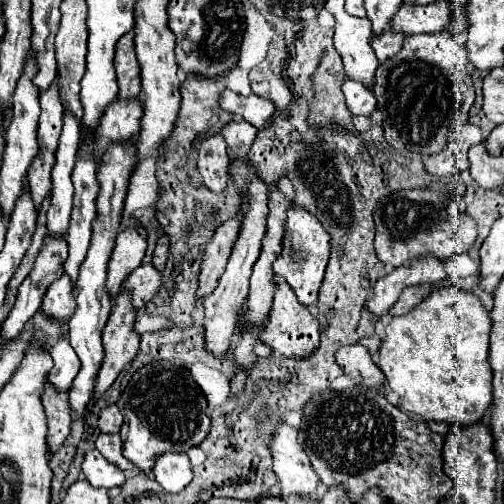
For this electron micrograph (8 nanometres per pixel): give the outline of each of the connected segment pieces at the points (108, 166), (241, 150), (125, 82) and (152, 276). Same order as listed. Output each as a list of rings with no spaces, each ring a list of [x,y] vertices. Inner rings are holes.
[[[134,141],[128,143],[120,143],[112,145],[100,167],[98,167],[98,183],[100,183],[100,193],[98,193],[98,219],[92,227],[92,245],[88,249],[88,255],[80,267],[80,275],[76,281],[76,301],[78,301],[78,309],[70,321],[70,345],[76,351],[76,355],[82,361],[82,369],[74,379],[72,389],[68,391],[68,399],[70,399],[70,409],[74,413],[74,417],[84,417],[88,403],[94,395],[94,383],[96,383],[96,375],[100,371],[100,363],[104,361],[104,347],[102,347],[102,331],[104,331],[104,323],[108,321],[110,309],[112,309],[112,299],[106,291],[106,265],[110,259],[110,253],[114,249],[114,239],[118,233],[118,225],[120,225],[120,215],[122,215],[122,205],[126,199],[126,191],[128,191],[128,179],[132,175],[132,169],[136,165],[136,149],[134,149]]]
[[[232,121],[232,123],[224,125],[222,135],[224,135],[224,139],[226,139],[230,159],[246,157],[246,153],[248,153],[250,147],[252,147],[252,141],[254,141],[256,133],[258,133],[258,129],[256,129],[254,125],[250,125],[248,121],[242,121],[242,123]]]
[[[134,31],[126,33],[116,43],[114,67],[118,79],[118,99],[138,99],[142,87],[140,87],[140,65],[134,49]]]
[[[144,263],[136,271],[132,271],[132,275],[124,283],[124,289],[132,291],[134,307],[140,309],[146,307],[146,303],[156,297],[160,283],[162,283],[162,273],[152,263]]]

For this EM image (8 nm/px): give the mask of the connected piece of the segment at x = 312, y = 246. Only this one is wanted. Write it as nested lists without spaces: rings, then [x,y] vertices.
[[[292,207],[288,211],[288,223],[286,223],[286,235],[284,235],[284,251],[282,255],[274,261],[272,269],[276,275],[284,277],[288,285],[294,289],[298,301],[306,307],[316,305],[318,293],[320,293],[320,283],[324,279],[324,269],[328,263],[330,255],[330,235],[324,231],[320,221],[304,209]]]

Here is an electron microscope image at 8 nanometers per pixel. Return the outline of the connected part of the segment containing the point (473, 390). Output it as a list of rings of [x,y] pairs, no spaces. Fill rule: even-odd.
[[[454,285],[434,289],[418,307],[406,315],[392,317],[392,321],[386,325],[386,339],[380,345],[376,361],[384,371],[392,391],[400,395],[400,409],[426,423],[442,421],[450,425],[472,425],[480,421],[492,405],[492,371],[488,365],[490,327],[490,313],[482,301],[474,293]]]

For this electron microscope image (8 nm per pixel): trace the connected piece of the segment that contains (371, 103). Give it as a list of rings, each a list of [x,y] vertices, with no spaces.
[[[346,79],[342,85],[344,97],[346,97],[346,107],[352,113],[352,117],[358,115],[372,115],[376,111],[376,99],[374,93],[368,91],[362,83],[354,79]]]

